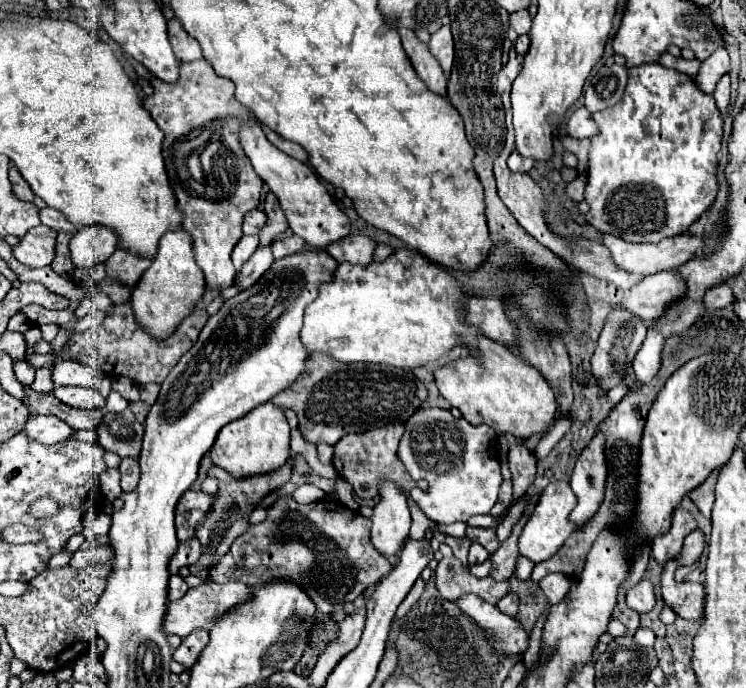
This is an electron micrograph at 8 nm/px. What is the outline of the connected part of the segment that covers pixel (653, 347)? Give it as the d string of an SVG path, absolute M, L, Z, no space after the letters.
M656 325L648 327L648 335L642 343L642 347L638 349L638 355L632 361L632 369L634 375L640 383L646 383L650 379L654 379L654 375L658 373L658 363L660 363L660 351L662 351L662 343L664 337L658 331Z

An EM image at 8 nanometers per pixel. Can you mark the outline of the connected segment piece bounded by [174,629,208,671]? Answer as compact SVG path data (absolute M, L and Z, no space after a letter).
M194 629L186 639L182 639L180 647L174 651L174 661L182 663L186 671L192 669L192 665L198 661L202 649L208 643L208 631L206 629Z

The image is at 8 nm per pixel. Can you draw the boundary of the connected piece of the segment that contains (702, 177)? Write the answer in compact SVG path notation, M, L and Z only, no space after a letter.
M646 63L646 65L630 67L628 69L628 85L626 85L622 99L616 105L594 113L594 121L600 127L600 135L590 139L592 143L590 143L590 159L588 159L588 185L586 185L586 193L584 193L586 203L590 205L590 211L586 213L586 221L590 225L594 225L602 233L610 233L610 235L616 235L616 237L632 241L632 243L658 243L666 237L686 233L688 227L696 219L700 219L700 215L704 211L710 209L710 205L714 203L716 193L718 193L716 169L718 169L718 153L720 153L720 147L722 147L724 121L722 121L720 111L714 103L714 97L708 95L708 93L702 93L692 77L688 77L688 75L676 71L676 69L666 69L660 63Z

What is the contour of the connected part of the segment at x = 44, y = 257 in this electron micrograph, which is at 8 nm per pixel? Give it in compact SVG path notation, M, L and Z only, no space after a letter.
M38 225L30 229L16 247L12 247L14 259L28 267L46 267L54 259L54 245L56 245L56 231L50 231L50 227Z

